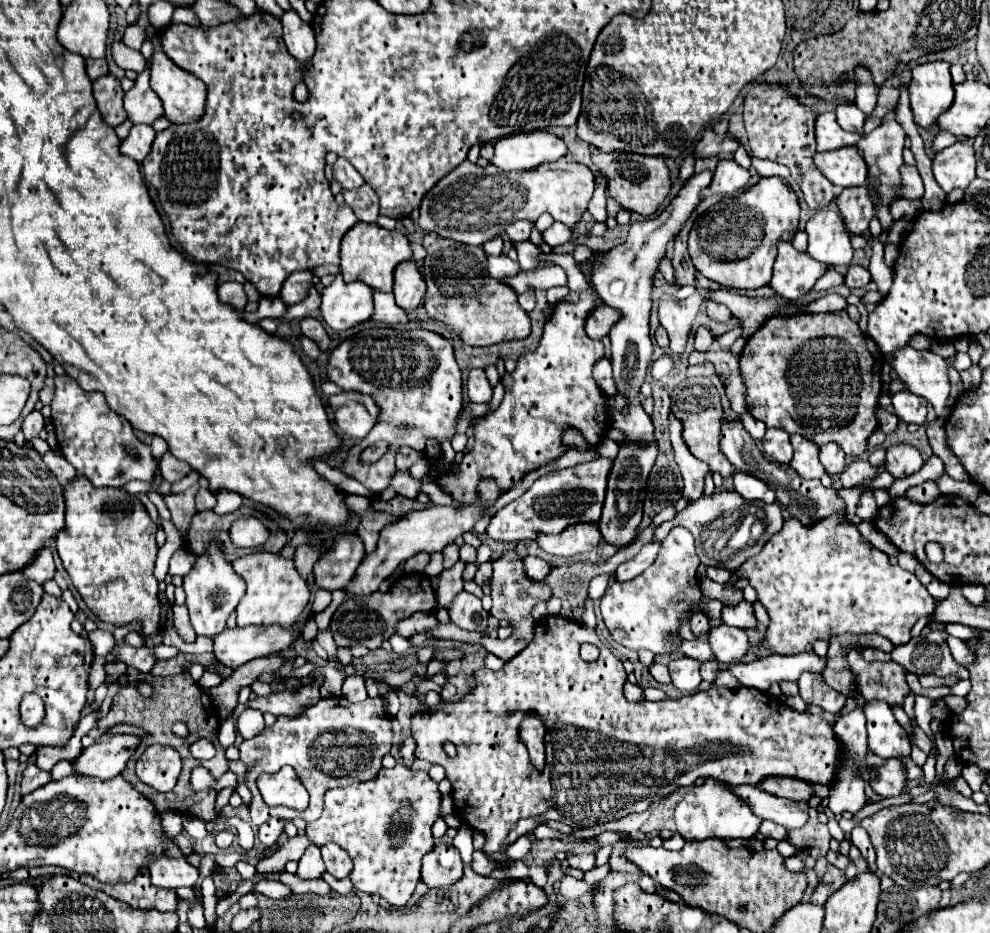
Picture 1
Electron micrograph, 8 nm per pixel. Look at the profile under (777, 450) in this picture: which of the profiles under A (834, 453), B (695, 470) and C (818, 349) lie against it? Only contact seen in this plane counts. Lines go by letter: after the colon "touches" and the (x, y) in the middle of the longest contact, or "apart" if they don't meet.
A: apart
B: apart
C: touches (779, 428)

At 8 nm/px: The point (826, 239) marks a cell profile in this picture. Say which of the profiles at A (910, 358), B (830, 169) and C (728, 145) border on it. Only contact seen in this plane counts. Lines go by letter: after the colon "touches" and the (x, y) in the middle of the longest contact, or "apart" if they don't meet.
A: apart
B: apart
C: apart

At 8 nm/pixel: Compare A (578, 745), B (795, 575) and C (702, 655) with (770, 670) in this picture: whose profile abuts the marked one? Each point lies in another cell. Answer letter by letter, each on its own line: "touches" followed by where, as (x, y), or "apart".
A: touches (754, 688)
B: touches (785, 653)
C: apart

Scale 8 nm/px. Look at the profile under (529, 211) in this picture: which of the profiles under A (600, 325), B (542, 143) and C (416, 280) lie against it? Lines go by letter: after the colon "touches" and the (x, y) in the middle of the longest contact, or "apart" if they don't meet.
A: apart
B: touches (526, 170)
C: apart

